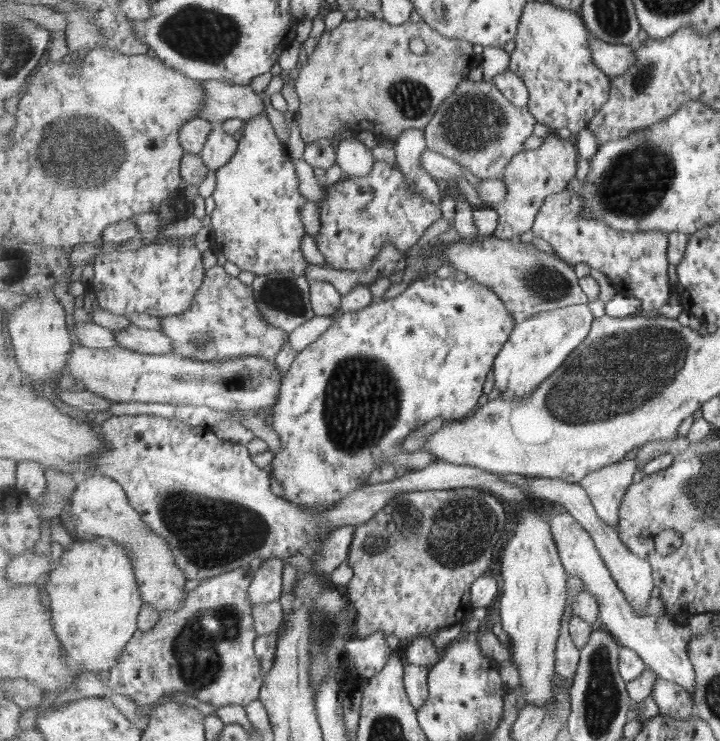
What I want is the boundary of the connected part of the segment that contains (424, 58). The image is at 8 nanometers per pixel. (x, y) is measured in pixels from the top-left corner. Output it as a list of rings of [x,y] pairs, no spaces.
[[[370,16],[367,19],[359,19],[355,18],[350,21],[343,20],[338,27],[335,27],[333,30],[327,30],[327,32],[324,32],[321,37],[319,42],[317,43],[317,48],[315,48],[315,52],[311,53],[311,56],[307,59],[307,65],[303,66],[300,68],[299,75],[297,76],[297,80],[295,82],[295,90],[296,93],[298,94],[298,98],[300,99],[300,106],[298,110],[295,112],[294,119],[297,120],[300,128],[300,136],[303,142],[305,142],[306,145],[310,145],[312,142],[317,142],[320,141],[321,139],[331,139],[337,132],[342,131],[344,128],[347,128],[349,130],[349,134],[351,134],[351,130],[353,128],[350,127],[350,125],[353,124],[358,124],[360,125],[359,130],[368,130],[369,132],[372,132],[379,140],[396,140],[399,138],[400,134],[404,131],[407,130],[408,128],[416,128],[416,129],[424,129],[434,118],[435,114],[437,113],[437,110],[440,109],[441,104],[447,100],[447,98],[450,98],[453,96],[453,94],[456,92],[458,89],[458,86],[460,83],[466,78],[466,76],[471,72],[471,68],[473,69],[473,56],[475,56],[475,46],[473,46],[473,52],[470,50],[471,45],[465,42],[463,39],[451,39],[446,37],[445,35],[441,34],[439,31],[436,29],[433,29],[432,26],[429,26],[425,21],[420,20],[418,22],[411,22],[407,21],[403,25],[394,25],[393,23],[387,22],[385,19],[381,18],[380,16]]]

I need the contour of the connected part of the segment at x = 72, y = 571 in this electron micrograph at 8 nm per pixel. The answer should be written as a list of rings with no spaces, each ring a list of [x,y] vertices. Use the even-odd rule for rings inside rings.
[[[97,538],[89,542],[74,540],[64,550],[59,562],[50,572],[49,580],[46,582],[46,592],[51,602],[52,623],[67,660],[75,667],[97,674],[103,673],[104,670],[109,671],[117,665],[128,642],[138,631],[137,620],[139,620],[139,612],[143,608],[144,600],[139,590],[137,574],[135,574],[136,566],[129,558],[127,550],[109,538]]]

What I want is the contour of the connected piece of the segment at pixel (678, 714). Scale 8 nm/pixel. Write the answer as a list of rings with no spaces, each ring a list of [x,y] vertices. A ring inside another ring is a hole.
[[[658,676],[652,697],[662,713],[668,713],[673,720],[691,719],[696,716],[694,697],[681,685],[665,681]]]

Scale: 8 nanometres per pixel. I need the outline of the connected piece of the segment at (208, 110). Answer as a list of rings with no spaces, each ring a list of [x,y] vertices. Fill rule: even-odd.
[[[219,80],[202,82],[205,90],[205,104],[199,117],[212,123],[224,123],[239,118],[245,122],[265,113],[265,104],[259,94],[250,85],[241,86]]]

